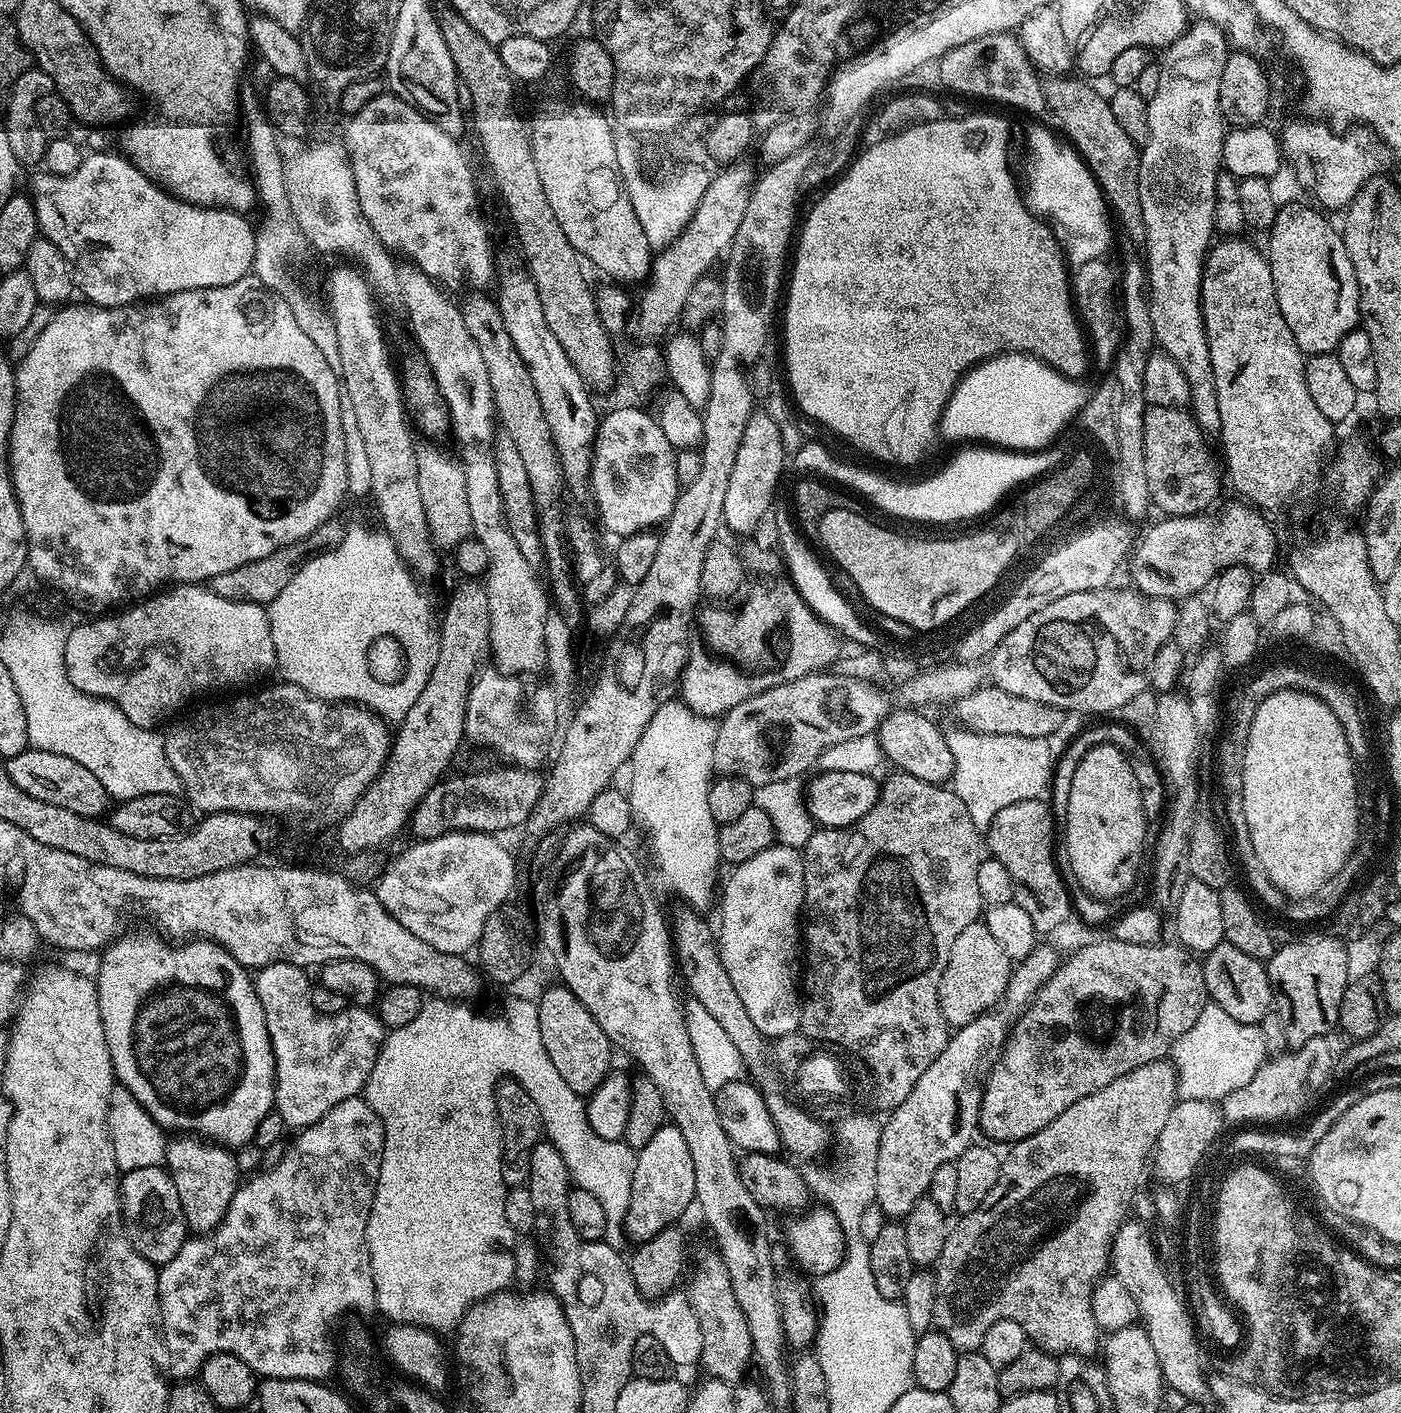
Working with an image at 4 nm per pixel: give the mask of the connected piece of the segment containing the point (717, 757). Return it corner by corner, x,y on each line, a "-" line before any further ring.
819,671
811,676
803,676
797,680
791,680
785,684
779,684
773,688
767,688
765,692
760,692
752,696
746,702
734,706
724,713
716,729
716,741
712,744
712,767
721,776
740,776
747,784
759,786
768,783
776,783
779,780
795,780
802,777
808,767
815,765
819,761
820,755
828,748
838,745
838,742
849,741
850,738
862,738
873,735
879,729
880,723
890,711
888,696
883,692
884,688
879,683
868,683
854,677
837,676
829,674
827,671

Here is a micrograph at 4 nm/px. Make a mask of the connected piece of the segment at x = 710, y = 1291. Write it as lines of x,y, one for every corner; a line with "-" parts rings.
711,1254
700,1264
700,1269
692,1276
692,1289
687,1289
688,1305
691,1306
702,1334
698,1363
708,1371
711,1379
736,1382
753,1363
752,1339
746,1318
734,1298
730,1286
730,1274
719,1255

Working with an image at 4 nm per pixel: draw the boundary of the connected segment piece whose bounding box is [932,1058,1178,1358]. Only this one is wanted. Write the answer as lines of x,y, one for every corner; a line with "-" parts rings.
1161,1058
1141,1068
1130,1070
1130,1074
1122,1074
1122,1078
1114,1078
1114,1082
1110,1082
1110,1086
1102,1086
1102,1090
1098,1090
1094,1094
1086,1094
1086,1098
1078,1098
1078,1102
1074,1102
1074,1106
1062,1110
1062,1114
1058,1114
1058,1118
1054,1118
1054,1122
1050,1122
1045,1128
1038,1130
1038,1134
1025,1140
1015,1141
1005,1151
1009,1152
1003,1153
998,1182
994,1182
994,1190
990,1190
990,1194
986,1194
986,1198
977,1208
972,1212
963,1213
959,1217
960,1221
957,1224
955,1221
951,1225
946,1238
946,1246
942,1246
942,1254
938,1261
939,1267
934,1272
936,1297
934,1298
932,1323
942,1334
946,1334
946,1338
950,1338
957,1353
977,1351
982,1338
986,1338
986,1330
990,1330
990,1326
994,1326
994,1322
1009,1320
1010,1322
1018,1322
1018,1326
1022,1326
1022,1330
1026,1330
1029,1341
1044,1352
1089,1358
1097,1355
1102,1344
1102,1333
1094,1322
1092,1291
1096,1289
1096,1285
1109,1271
1112,1240
1129,1215
1127,1214
1128,1203
1131,1202
1136,1187
1139,1184
1141,1187
1146,1176
1144,1158
1147,1154
1149,1157
1149,1154
1155,1149
1158,1134
1162,1130
1162,1126
1166,1126
1166,1118
1170,1118
1170,1110
1177,1102
1176,1069
1171,1059

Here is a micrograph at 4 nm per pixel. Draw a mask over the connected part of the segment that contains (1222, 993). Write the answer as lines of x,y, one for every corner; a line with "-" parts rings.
1225,942
1214,946
1214,950
1203,957
1202,967
1207,999
1222,1006
1222,1010
1226,1010
1230,1018
1243,1024
1259,1025
1260,1020
1273,1011
1274,993
1265,961
1250,958
1250,954
1238,950
1238,946

